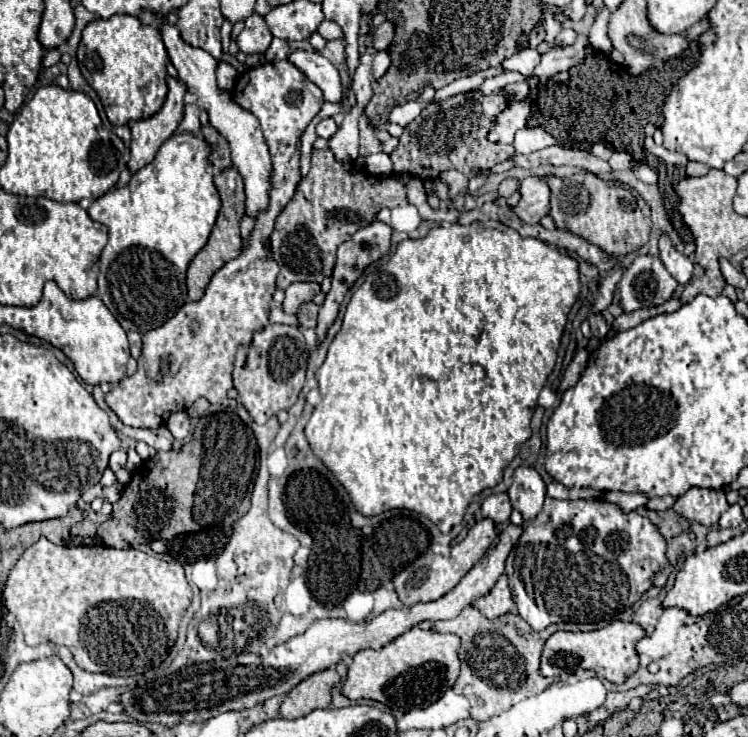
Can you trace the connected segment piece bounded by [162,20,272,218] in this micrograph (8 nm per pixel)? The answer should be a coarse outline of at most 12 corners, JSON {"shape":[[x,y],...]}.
{"shape":[[162,24],[172,64],[228,140],[246,214],[268,208],[272,160],[258,118],[218,88],[218,62]]}

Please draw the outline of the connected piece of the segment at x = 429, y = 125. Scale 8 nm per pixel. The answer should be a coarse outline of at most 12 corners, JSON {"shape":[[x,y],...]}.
{"shape":[[504,90],[428,104],[390,154],[394,172],[474,176],[514,154],[488,134]]}

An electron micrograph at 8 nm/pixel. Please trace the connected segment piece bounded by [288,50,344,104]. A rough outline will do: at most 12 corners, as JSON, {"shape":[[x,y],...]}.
{"shape":[[296,50],[288,58],[322,92],[340,104],[338,70],[318,52]]}

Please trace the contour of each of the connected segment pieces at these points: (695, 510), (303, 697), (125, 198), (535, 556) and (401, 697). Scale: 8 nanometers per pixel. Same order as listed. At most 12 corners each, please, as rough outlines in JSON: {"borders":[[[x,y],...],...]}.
{"borders":[[[690,488],[672,506],[704,526],[728,510],[724,490]],[[316,672],[288,692],[282,718],[302,718],[330,708],[340,674]],[[174,134],[96,198],[98,296],[124,330],[188,302],[222,206],[212,144]],[[546,498],[506,560],[534,630],[606,624],[668,566],[616,504]],[[414,626],[362,650],[342,686],[394,714],[426,708],[460,674],[460,640]]]}

